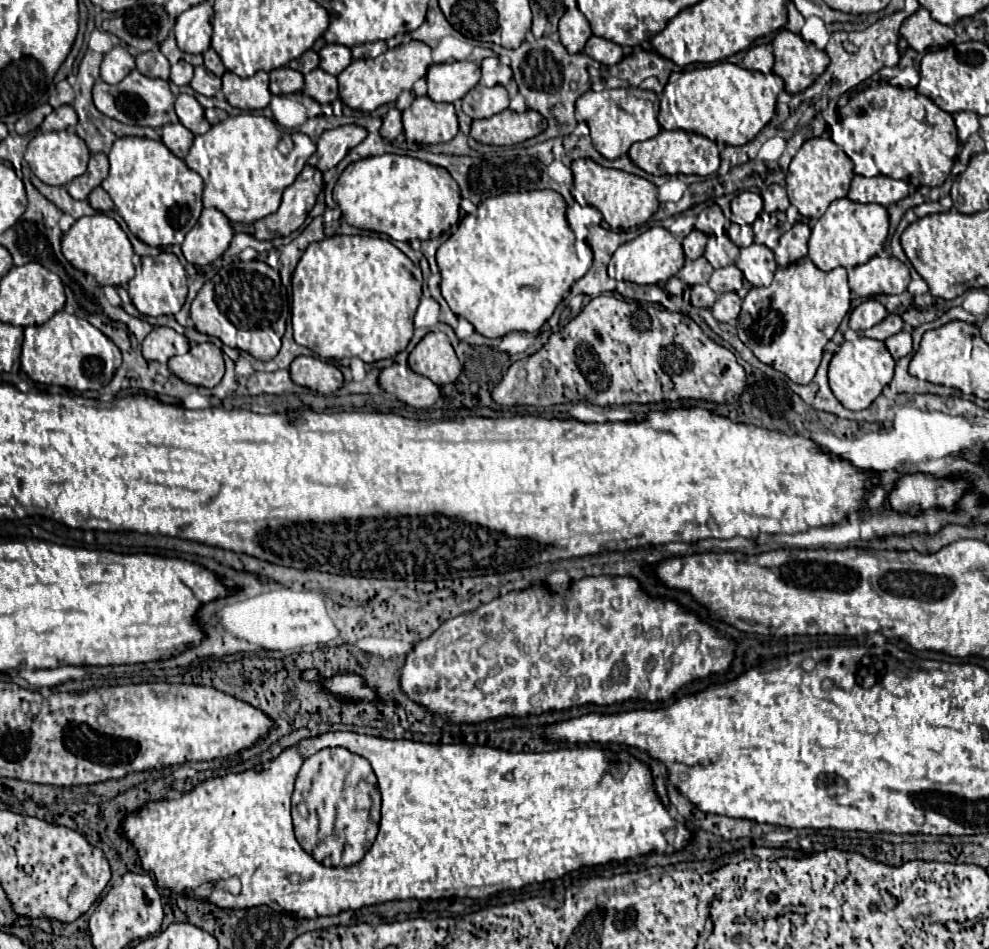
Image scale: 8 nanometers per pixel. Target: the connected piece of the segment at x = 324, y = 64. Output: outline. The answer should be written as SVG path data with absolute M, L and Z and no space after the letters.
M327 44L321 48L319 58L319 68L337 76L351 64L351 50L341 44Z

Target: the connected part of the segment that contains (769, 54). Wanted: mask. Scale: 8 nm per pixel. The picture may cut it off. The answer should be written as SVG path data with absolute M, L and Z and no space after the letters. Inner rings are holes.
M769 46L749 48L745 58L743 58L743 66L747 70L759 70L763 74L769 74L773 68L773 50Z

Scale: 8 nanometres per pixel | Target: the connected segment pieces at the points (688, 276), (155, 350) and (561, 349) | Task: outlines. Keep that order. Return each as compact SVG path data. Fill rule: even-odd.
M704 256L699 257L699 260L686 261L681 272L677 274L677 278L683 280L687 286L695 284L707 284L709 278L713 274L711 264L707 262Z
M153 328L143 340L143 356L161 364L167 363L171 356L183 355L189 350L188 339L171 328Z
M597 296L593 298L585 308L583 312L571 320L563 330L559 332L553 332L549 336L549 342L545 342L545 346L535 352L533 356L525 358L525 360L519 360L515 364L511 364L511 368L507 370L505 378L495 386L493 390L493 400L501 406L515 406L515 404L527 404L527 406L551 406L551 404L563 404L563 402L591 402L591 404L597 404L597 406L621 406L621 404L631 404L631 402L639 402L639 404L651 404L651 402L661 402L661 400L681 400L681 398L693 398L693 400L709 400L709 402L717 402L717 404L723 404L723 402L733 402L741 396L743 392L743 386L745 386L745 370L743 366L737 362L735 354L719 344L715 344L709 336L703 334L703 330L685 314L675 314L675 312L669 312L665 308L655 308L655 306L643 306L643 304L637 304L637 302L627 302L627 300L619 300L615 296ZM519 370L525 370L527 376L521 380L517 376ZM703 378L711 378L711 386L705 384Z

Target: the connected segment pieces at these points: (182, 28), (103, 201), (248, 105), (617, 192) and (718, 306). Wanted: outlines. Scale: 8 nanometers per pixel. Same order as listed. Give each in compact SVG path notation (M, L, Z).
M209 2L195 4L193 8L185 10L175 22L175 38L177 46L189 54L201 54L209 48L211 42L211 16L213 6Z
M99 186L99 188L95 188L91 194L89 194L89 204L91 204L91 208L95 208L95 210L99 210L99 212L109 212L109 210L113 210L113 200L109 198L109 194Z
M263 70L251 78L239 78L233 72L225 72L223 94L231 106L241 110L261 110L273 98L269 90L269 74Z
M579 158L571 164L573 173L572 195L581 206L593 206L603 214L603 220L609 224L611 230L631 228L637 224L647 222L659 208L657 202L657 186L641 176L633 176L621 170L603 168L589 158Z
M725 292L717 298L711 312L719 322L733 322L739 316L741 310L741 298L735 292Z

